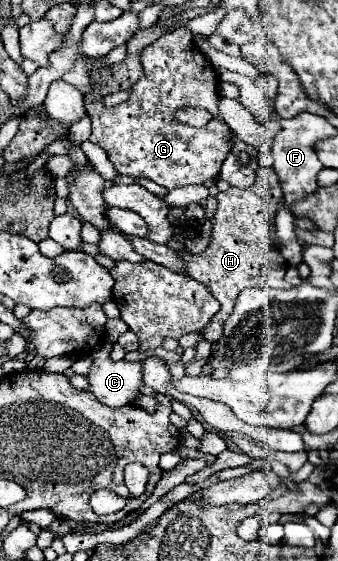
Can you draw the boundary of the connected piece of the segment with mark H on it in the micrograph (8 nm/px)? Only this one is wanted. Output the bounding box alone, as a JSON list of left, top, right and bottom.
[180,168,290,342]

